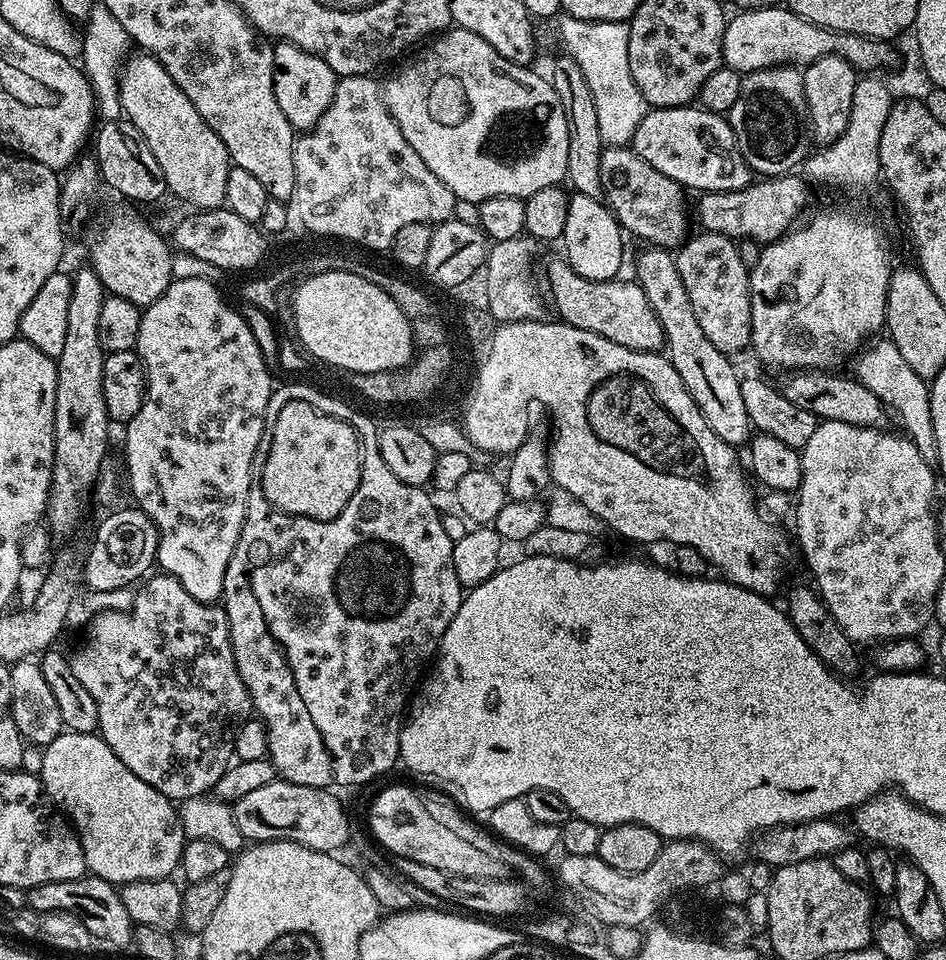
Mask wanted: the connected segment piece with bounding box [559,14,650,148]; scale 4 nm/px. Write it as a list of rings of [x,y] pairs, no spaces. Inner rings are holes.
[[[561,15],[560,40],[564,43],[563,51],[578,62],[578,70],[582,70],[582,78],[586,78],[586,86],[590,86],[590,98],[594,98],[594,110],[598,114],[598,134],[602,134],[602,142],[610,148],[631,145],[634,130],[638,130],[638,122],[650,111],[646,98],[642,98],[642,90],[638,90],[638,82],[634,82],[634,74],[630,74],[630,30],[622,21],[583,21],[582,18]]]

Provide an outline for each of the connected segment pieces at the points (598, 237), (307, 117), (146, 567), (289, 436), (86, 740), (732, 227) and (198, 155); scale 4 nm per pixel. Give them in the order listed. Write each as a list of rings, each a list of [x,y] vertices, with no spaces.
[[[576,192],[569,199],[568,213],[566,214],[566,230],[564,231],[562,240],[568,244],[584,244],[584,248],[572,248],[566,253],[568,265],[578,273],[582,278],[587,280],[614,280],[621,275],[620,267],[624,264],[624,239],[626,233],[620,227],[620,223],[616,220],[616,215],[612,213],[611,208],[603,199],[595,196],[587,196],[581,192]]]
[[[280,42],[273,47],[274,58],[274,98],[278,102],[278,110],[286,114],[293,129],[311,130],[326,114],[330,102],[334,98],[337,75],[322,58],[302,50],[287,42]]]
[[[129,506],[112,512],[96,528],[96,537],[83,557],[82,580],[94,592],[109,592],[135,585],[153,571],[158,550],[156,523],[142,509]]]
[[[286,402],[286,406],[282,406],[282,410],[278,410],[278,414],[271,421],[270,439],[266,444],[266,452],[267,448],[268,457],[264,460],[264,473],[261,476],[259,473],[258,483],[262,486],[262,490],[266,494],[268,501],[279,512],[285,512],[291,516],[305,516],[306,518],[314,518],[315,520],[332,520],[343,510],[346,502],[350,502],[354,490],[358,490],[358,486],[360,485],[360,436],[354,430],[354,426],[350,426],[342,418],[334,418],[330,414],[326,414],[322,410],[310,406],[306,402]]]
[[[64,731],[43,747],[38,775],[44,792],[76,829],[87,860],[88,872],[117,886],[132,881],[167,879],[181,863],[186,843],[179,811],[175,803],[142,781],[118,758],[97,733]]]
[[[785,174],[760,178],[742,190],[705,192],[699,197],[700,201],[697,204],[695,201],[695,219],[696,216],[700,219],[699,227],[703,231],[717,232],[740,240],[757,240],[762,246],[770,244],[773,240],[788,235],[794,222],[801,219],[800,211],[808,204],[809,185],[799,175],[797,176]]]
[[[151,54],[129,55],[120,73],[120,106],[123,115],[146,138],[146,146],[154,150],[158,166],[166,178],[171,195],[192,204],[193,209],[218,208],[226,198],[226,178],[233,163],[218,134],[204,121],[202,114],[182,94],[178,82]]]

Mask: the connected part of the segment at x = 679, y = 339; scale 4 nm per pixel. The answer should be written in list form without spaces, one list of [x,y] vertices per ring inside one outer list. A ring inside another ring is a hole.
[[[648,246],[643,250],[645,252],[636,260],[634,279],[646,294],[646,302],[650,302],[654,314],[658,314],[658,322],[662,322],[668,361],[672,363],[674,370],[678,370],[678,378],[682,378],[686,390],[690,390],[690,398],[694,398],[698,410],[702,410],[702,418],[706,418],[710,430],[714,430],[714,434],[718,434],[722,442],[733,446],[747,445],[754,435],[754,429],[750,414],[746,414],[746,405],[742,403],[741,373],[736,373],[735,366],[728,361],[731,360],[729,353],[718,350],[718,346],[714,346],[714,342],[706,338],[702,326],[698,326],[698,314],[694,314],[694,306],[690,306],[690,294],[686,294],[682,274],[678,274],[675,255],[667,248],[655,246]]]

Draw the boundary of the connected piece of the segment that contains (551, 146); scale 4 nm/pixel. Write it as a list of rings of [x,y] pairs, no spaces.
[[[459,26],[449,27],[428,43],[425,43],[415,53],[417,56],[413,60],[405,59],[403,61],[405,64],[388,81],[386,79],[383,81],[382,95],[394,122],[398,122],[398,130],[402,130],[402,138],[406,138],[406,142],[410,142],[410,146],[414,146],[418,158],[422,158],[422,162],[426,162],[426,166],[430,166],[430,170],[434,170],[434,174],[438,174],[438,178],[442,178],[442,182],[446,182],[446,186],[455,194],[456,199],[479,205],[486,198],[502,198],[503,196],[526,198],[530,194],[535,194],[537,190],[543,190],[545,186],[563,185],[568,179],[566,154],[570,154],[570,130],[566,110],[562,106],[558,94],[554,94],[551,79],[544,77],[543,80],[538,73],[531,72],[533,70],[531,67],[515,64],[502,58],[502,54],[498,54],[498,50],[494,50],[494,46],[490,46],[490,42],[478,38],[478,34]]]

